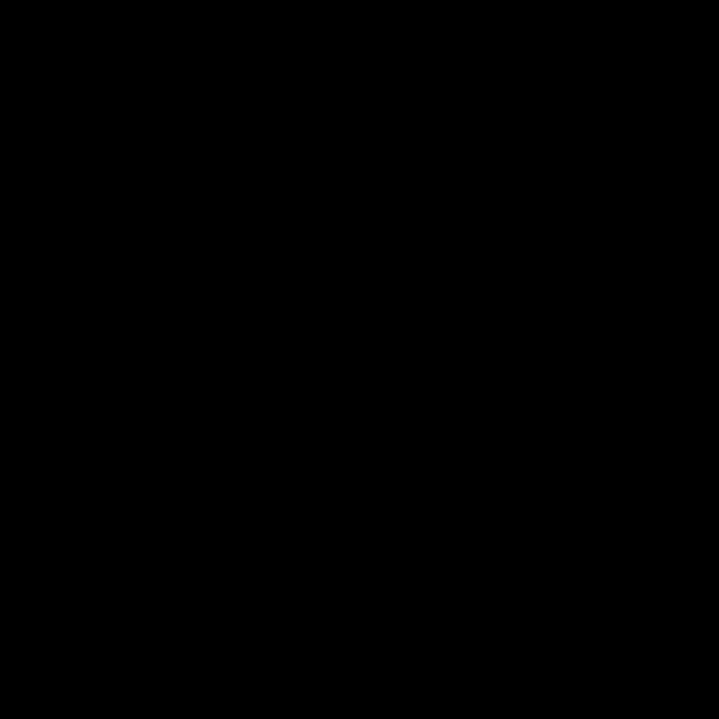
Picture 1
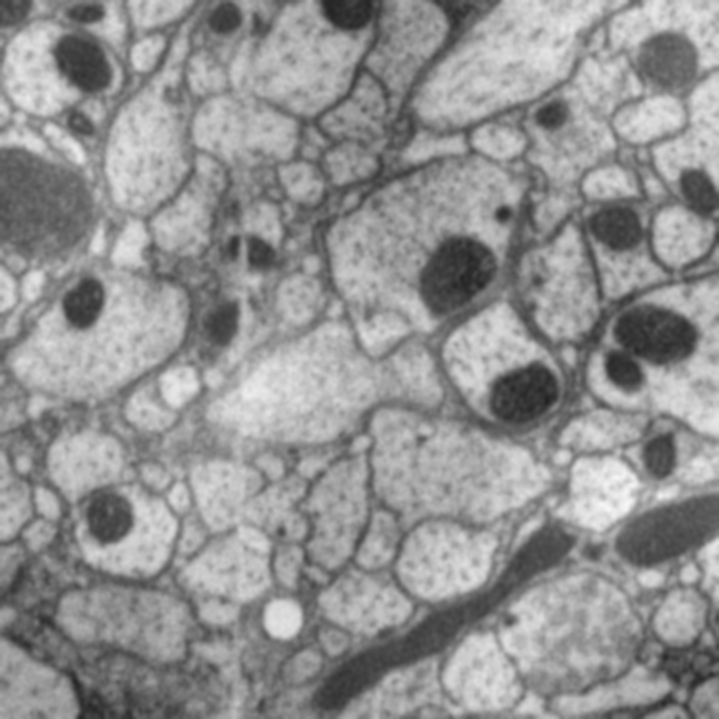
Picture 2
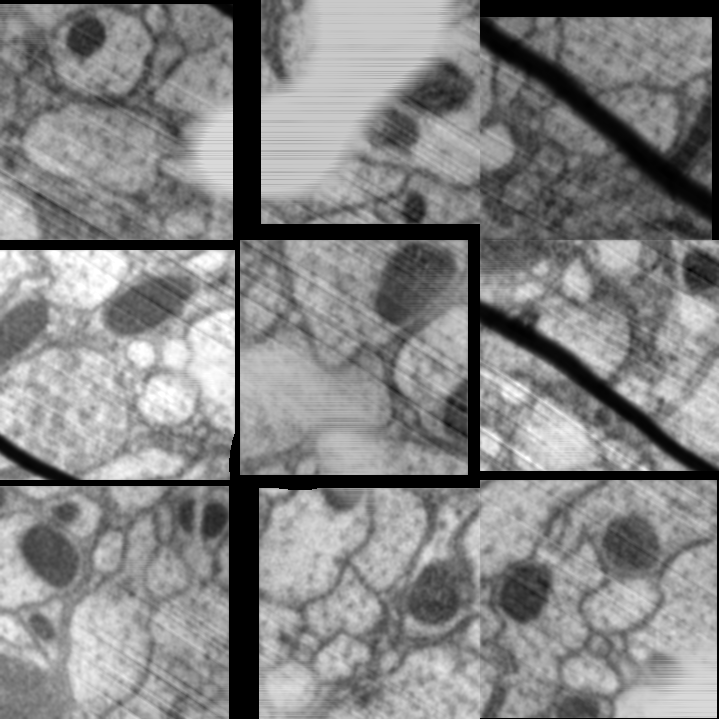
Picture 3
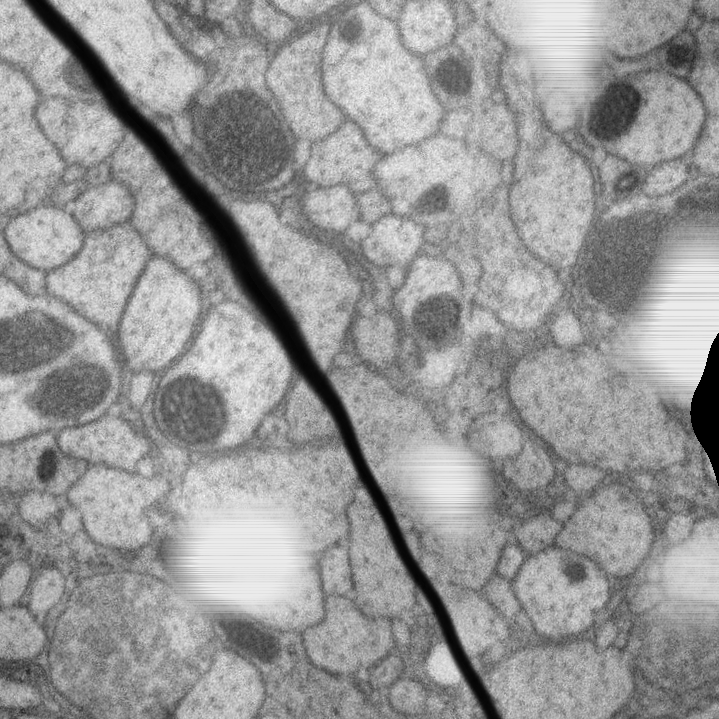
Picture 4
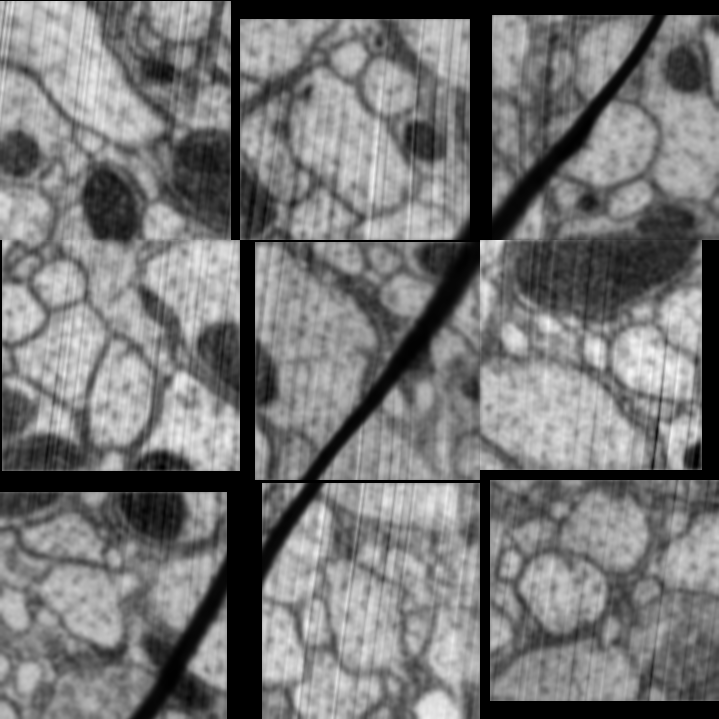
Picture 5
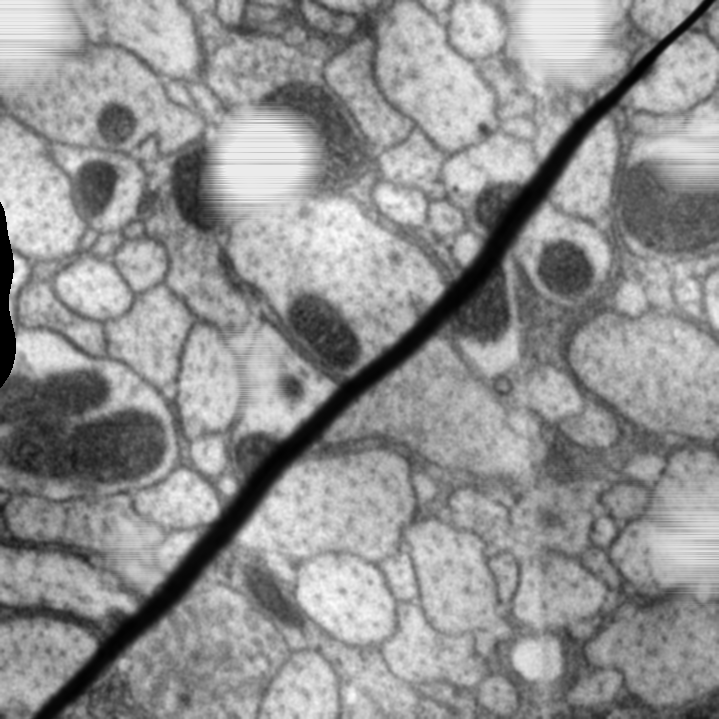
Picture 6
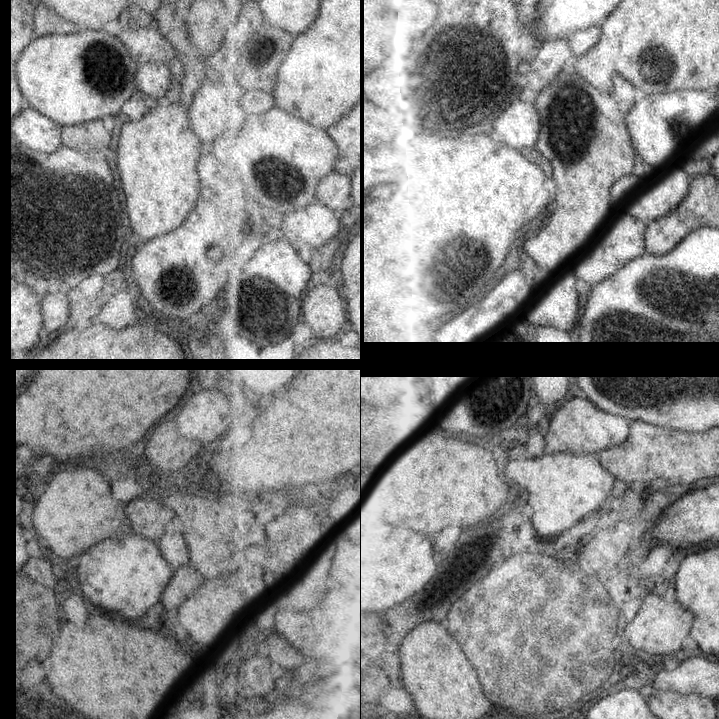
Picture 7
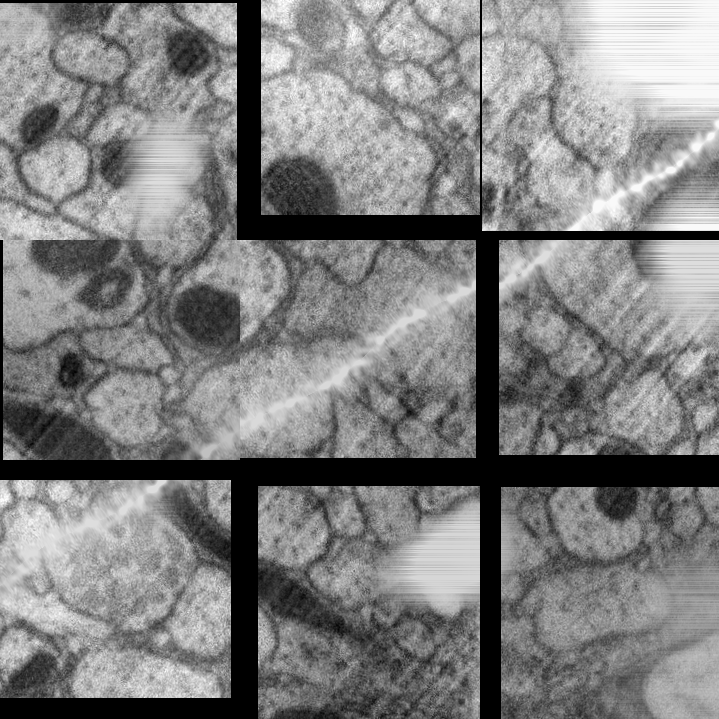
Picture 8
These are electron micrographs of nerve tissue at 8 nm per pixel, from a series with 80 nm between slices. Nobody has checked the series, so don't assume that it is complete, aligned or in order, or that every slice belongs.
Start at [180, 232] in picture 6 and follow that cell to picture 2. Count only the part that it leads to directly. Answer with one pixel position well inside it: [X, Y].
[572, 132]

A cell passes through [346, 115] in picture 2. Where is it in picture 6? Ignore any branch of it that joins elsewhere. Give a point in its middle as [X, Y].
[411, 165]

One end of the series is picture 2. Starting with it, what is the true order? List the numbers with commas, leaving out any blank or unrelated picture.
2, 8, 3, 4, 5, 7, 6

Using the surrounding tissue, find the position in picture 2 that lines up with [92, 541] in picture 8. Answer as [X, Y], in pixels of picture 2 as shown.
[598, 618]

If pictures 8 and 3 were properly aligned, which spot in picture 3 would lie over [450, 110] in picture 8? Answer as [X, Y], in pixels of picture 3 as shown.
[295, 684]

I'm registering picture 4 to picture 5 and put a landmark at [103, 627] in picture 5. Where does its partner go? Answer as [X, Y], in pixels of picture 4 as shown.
[126, 537]

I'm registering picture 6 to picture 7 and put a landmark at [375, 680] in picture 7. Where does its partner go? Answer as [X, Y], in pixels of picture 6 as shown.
[362, 712]

